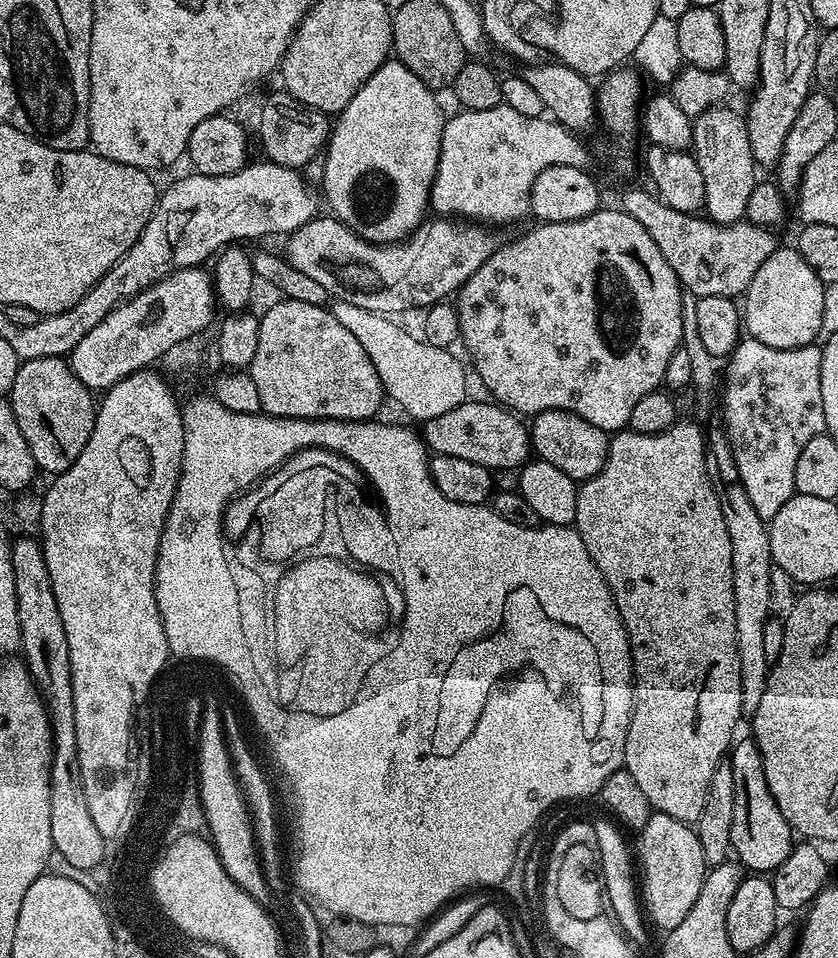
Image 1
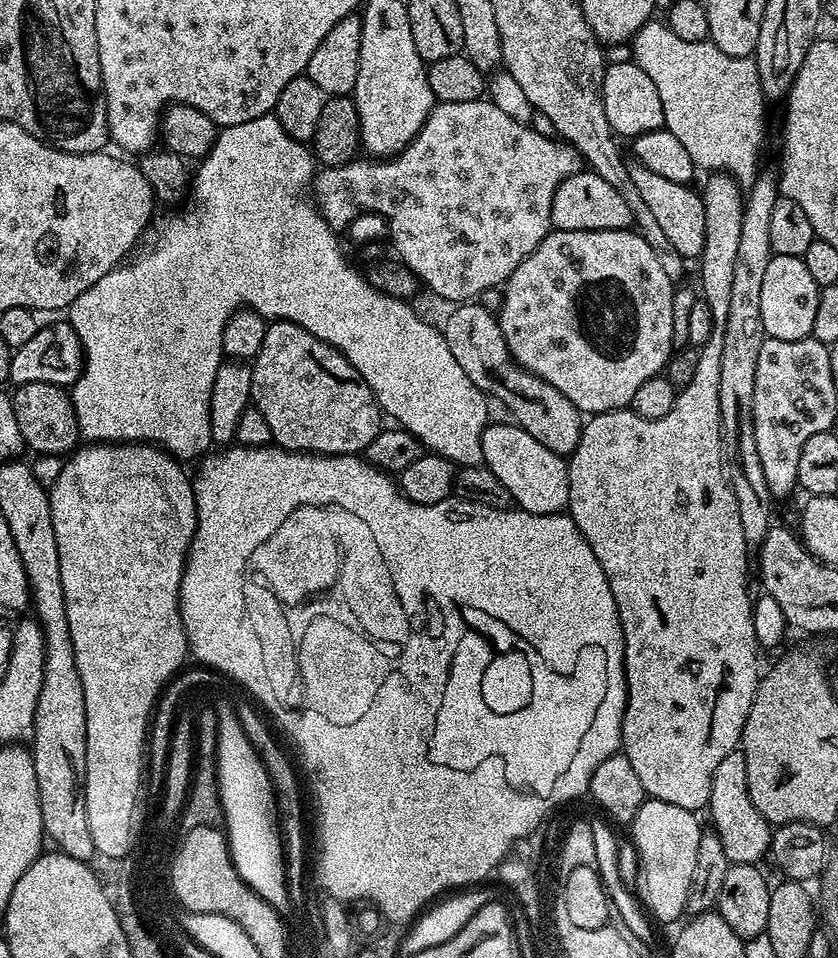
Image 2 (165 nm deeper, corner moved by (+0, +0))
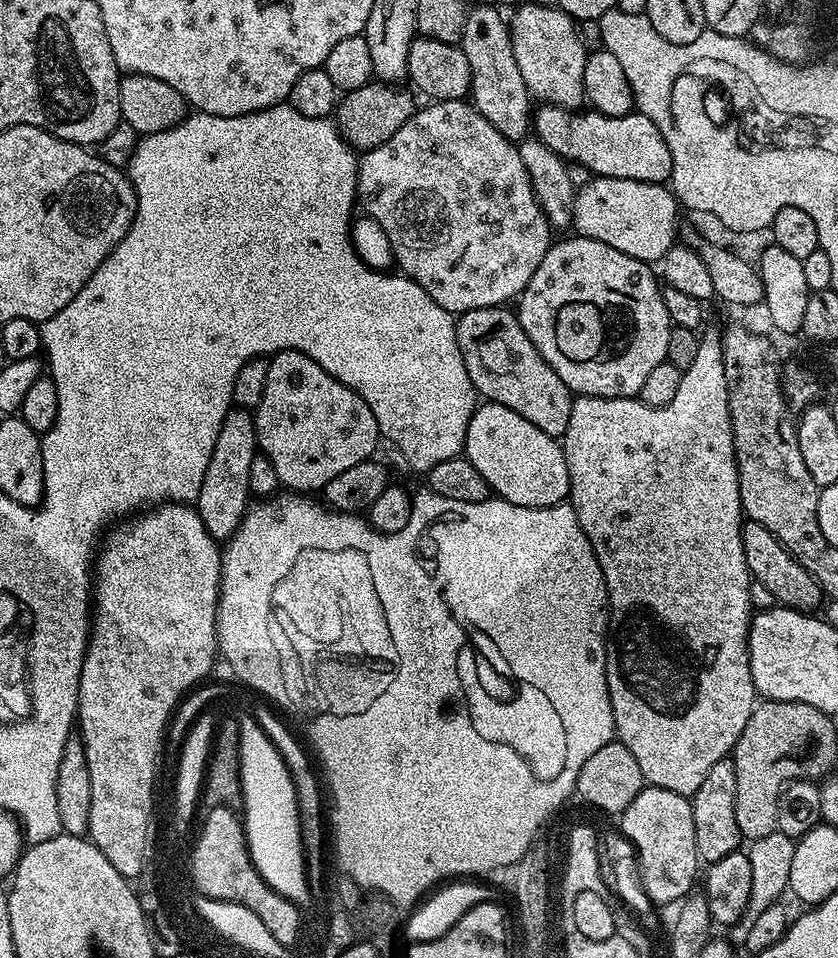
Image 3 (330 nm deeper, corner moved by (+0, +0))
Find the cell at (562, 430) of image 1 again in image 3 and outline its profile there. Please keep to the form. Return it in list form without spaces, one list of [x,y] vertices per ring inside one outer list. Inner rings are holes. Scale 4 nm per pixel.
[[[504,306],[479,308],[463,313],[457,319],[456,341],[466,362],[466,374],[470,374],[470,382],[485,401],[506,406],[514,410],[514,414],[522,414],[522,418],[526,418],[526,422],[534,422],[542,434],[563,437],[566,426],[570,423],[574,393],[568,389],[566,382],[562,382],[562,378],[558,378],[558,374],[554,374],[546,358],[538,354],[534,342],[526,338],[526,330],[522,330],[519,315],[515,311],[507,312],[508,310]]]

